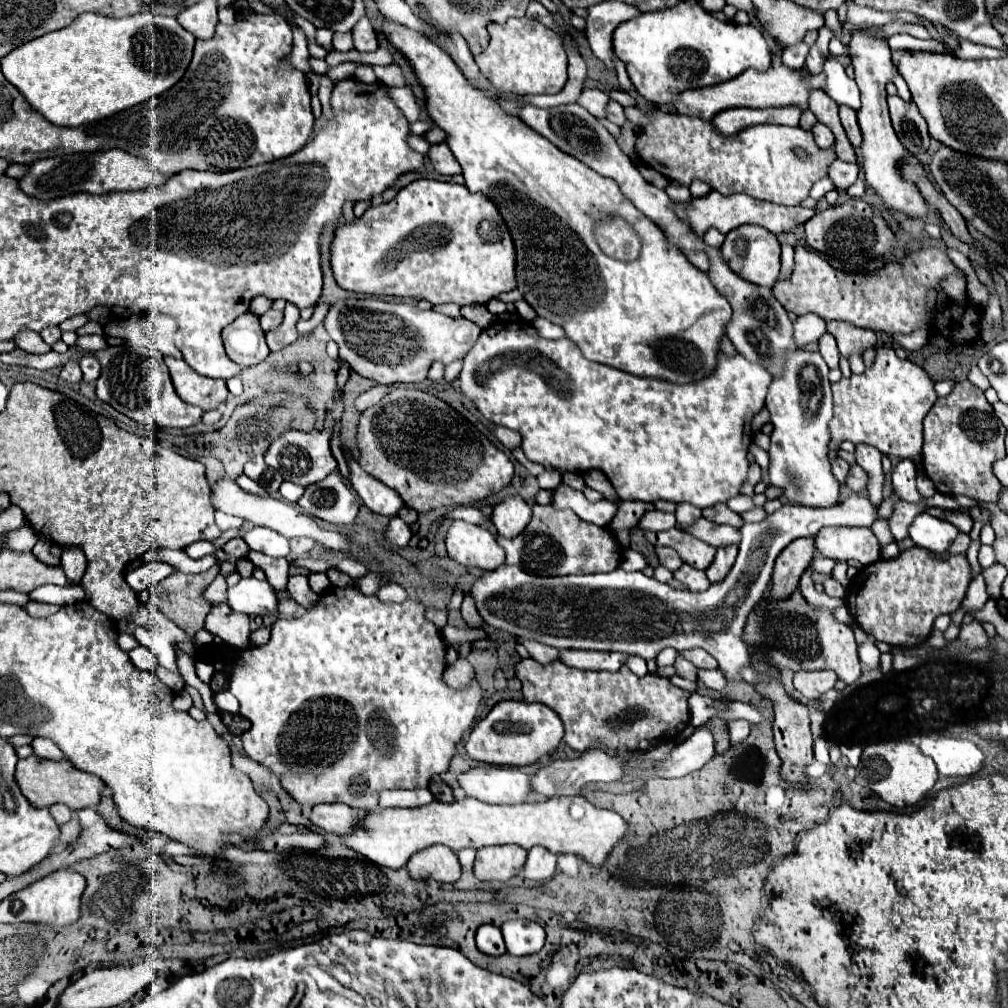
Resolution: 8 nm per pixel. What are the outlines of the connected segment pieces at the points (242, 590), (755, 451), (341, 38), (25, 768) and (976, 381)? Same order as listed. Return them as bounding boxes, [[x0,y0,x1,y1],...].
[[228,578,278,616],[749,444,769,475],[332,32,352,52],[14,754,104,810],[968,366,990,390]]

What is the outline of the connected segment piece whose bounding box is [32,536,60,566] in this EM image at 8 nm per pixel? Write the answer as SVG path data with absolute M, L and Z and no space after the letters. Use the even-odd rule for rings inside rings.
M40 536L38 542L32 549L32 552L45 564L49 566L58 566L60 565L60 558L53 557L50 554L50 546L50 540L46 537Z

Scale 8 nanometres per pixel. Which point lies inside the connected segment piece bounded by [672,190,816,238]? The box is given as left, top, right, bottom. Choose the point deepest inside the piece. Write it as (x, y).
(724, 213)

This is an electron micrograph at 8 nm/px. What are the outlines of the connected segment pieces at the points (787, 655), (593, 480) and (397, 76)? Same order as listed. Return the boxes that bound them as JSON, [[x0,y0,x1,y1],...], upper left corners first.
[[744,590,862,684],[582,470,620,502],[374,66,404,86]]

